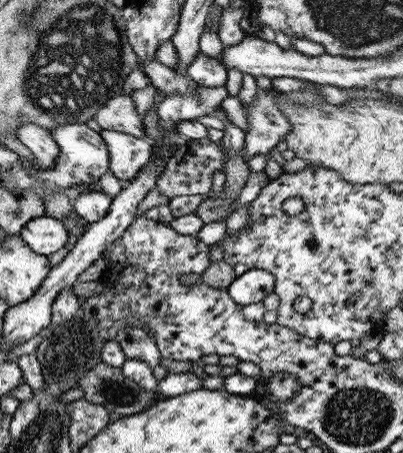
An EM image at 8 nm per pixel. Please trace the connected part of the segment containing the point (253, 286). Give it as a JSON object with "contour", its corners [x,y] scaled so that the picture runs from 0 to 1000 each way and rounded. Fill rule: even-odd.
{"contour":[[[618,594],[603,609],[588,609],[566,631],[563,645],[588,673],[610,675],[630,667],[650,667],[658,653],[680,647],[680,631],[685,616],[670,600]]]}

